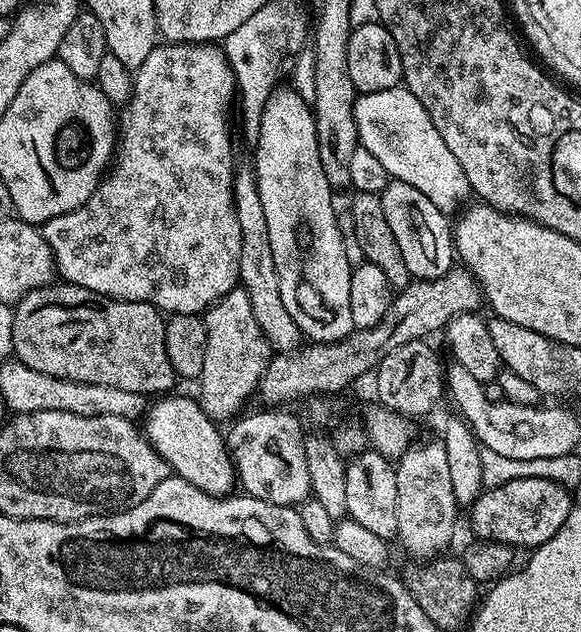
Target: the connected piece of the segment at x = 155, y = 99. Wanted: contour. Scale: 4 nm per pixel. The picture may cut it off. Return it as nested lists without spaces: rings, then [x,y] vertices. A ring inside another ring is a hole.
[[[158,44],[144,62],[136,69],[133,77],[133,92],[129,96],[126,110],[126,129],[121,129],[120,143],[116,148],[116,163],[112,171],[99,183],[98,189],[76,210],[60,214],[41,225],[44,242],[54,255],[57,275],[67,284],[75,284],[84,290],[110,296],[114,300],[131,300],[151,304],[163,314],[202,314],[222,296],[239,287],[240,281],[240,225],[236,223],[234,209],[234,148],[230,145],[230,124],[226,115],[234,100],[234,74],[221,47],[214,44]]]

